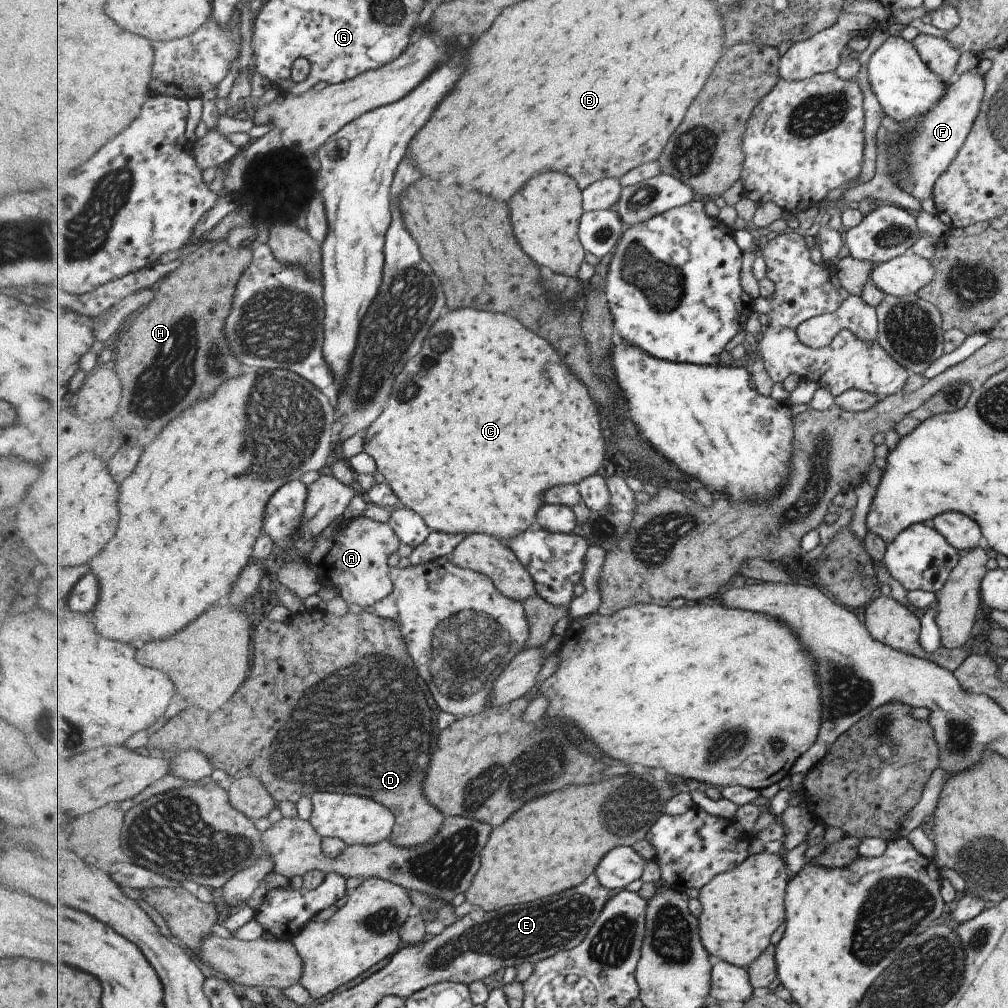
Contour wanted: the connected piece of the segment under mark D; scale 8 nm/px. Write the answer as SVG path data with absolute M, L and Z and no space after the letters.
M316 605L315 607L308 607L304 612L294 613L286 622L271 621L267 618L257 619L252 632L252 652L254 656L252 657L251 670L246 682L243 683L243 686L233 695L233 698L229 702L223 704L215 712L207 712L207 716L209 716L209 736L207 738L209 740L203 740L203 744L199 744L195 750L203 750L203 754L207 754L207 758L213 758L217 762L218 768L223 769L227 775L234 777L235 780L240 777L249 776L259 778L259 780L263 781L263 786L269 790L271 796L274 796L278 802L283 802L283 800L289 800L289 802L294 803L299 802L303 796L311 797L315 795L315 792L351 794L373 798L373 800L379 801L383 806L390 808L391 812L395 813L396 825L390 839L393 844L397 844L401 848L417 848L417 846L423 846L423 844L431 842L442 831L443 823L446 822L446 816L435 804L431 804L431 801L427 800L426 792L423 790L423 782L425 782L427 772L429 772L431 756L435 754L437 729L436 724L433 724L433 716L431 716L431 704L427 704L427 692L423 692L424 678L419 674L419 665L415 664L415 660L411 658L406 640L403 640L403 632L401 632L399 624L395 624L395 620L387 620L387 618L382 617L374 609L364 609L359 614L347 612L342 617L338 617L322 610L322 606Z

